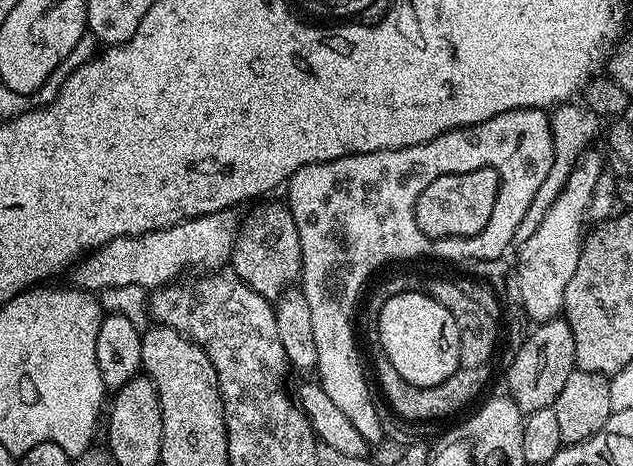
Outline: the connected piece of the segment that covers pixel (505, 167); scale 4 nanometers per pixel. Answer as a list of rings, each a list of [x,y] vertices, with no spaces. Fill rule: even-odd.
[[[542,108],[515,109],[499,113],[479,125],[457,127],[454,131],[443,133],[423,145],[348,155],[335,161],[303,165],[287,180],[287,206],[291,217],[295,217],[295,229],[299,229],[299,286],[307,297],[307,305],[311,309],[311,325],[315,332],[315,375],[323,393],[331,397],[331,402],[346,415],[351,425],[355,425],[359,437],[363,437],[366,443],[376,445],[385,431],[384,425],[381,424],[381,415],[377,412],[377,403],[369,396],[371,379],[369,375],[365,376],[365,367],[361,364],[361,351],[357,348],[356,337],[353,336],[353,314],[356,311],[358,314],[359,311],[357,298],[360,297],[369,274],[384,263],[393,263],[396,259],[421,259],[424,255],[434,255],[435,258],[446,259],[449,263],[457,263],[460,259],[472,261],[502,258],[506,254],[504,251],[514,246],[513,238],[519,225],[522,224],[527,209],[531,209],[531,201],[535,201],[539,185],[543,185],[547,173],[553,168],[553,129],[554,127],[549,124],[549,115]],[[480,167],[495,169],[501,179],[499,197],[495,197],[493,222],[487,224],[484,231],[471,237],[432,239],[423,234],[419,225],[415,225],[415,201],[419,201],[419,193],[423,193],[423,189],[427,189],[427,185],[431,185],[435,177],[443,177],[447,173],[467,173]]]

